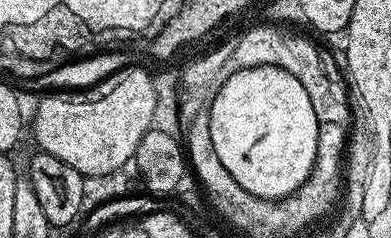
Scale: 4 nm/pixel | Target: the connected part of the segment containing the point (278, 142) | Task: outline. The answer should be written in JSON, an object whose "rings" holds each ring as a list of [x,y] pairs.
{"rings":[[[277,67],[242,69],[231,72],[227,78],[224,84],[219,84],[220,92],[211,96],[206,111],[218,161],[226,165],[226,173],[254,198],[281,200],[294,194],[308,180],[318,149],[318,123],[322,119],[314,111],[310,93],[302,89],[298,77]]]}

